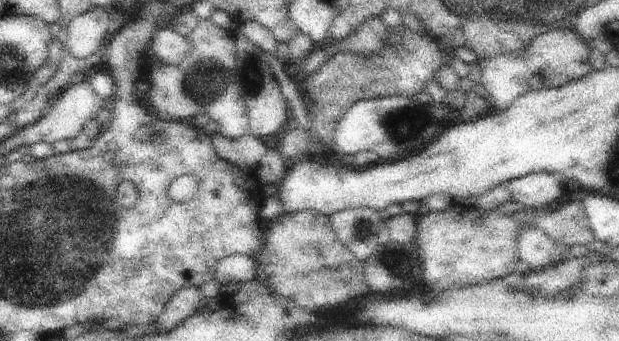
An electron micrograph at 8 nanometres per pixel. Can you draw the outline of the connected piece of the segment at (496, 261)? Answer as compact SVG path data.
M570 196L566 202L556 204L550 210L526 210L520 208L514 216L502 212L502 208L482 210L472 204L450 204L444 212L426 212L416 216L416 244L422 256L424 280L432 290L464 286L468 282L488 282L504 278L514 272L518 258L518 236L524 228L542 228L550 238L570 246L588 246L594 242L594 234L578 196Z

